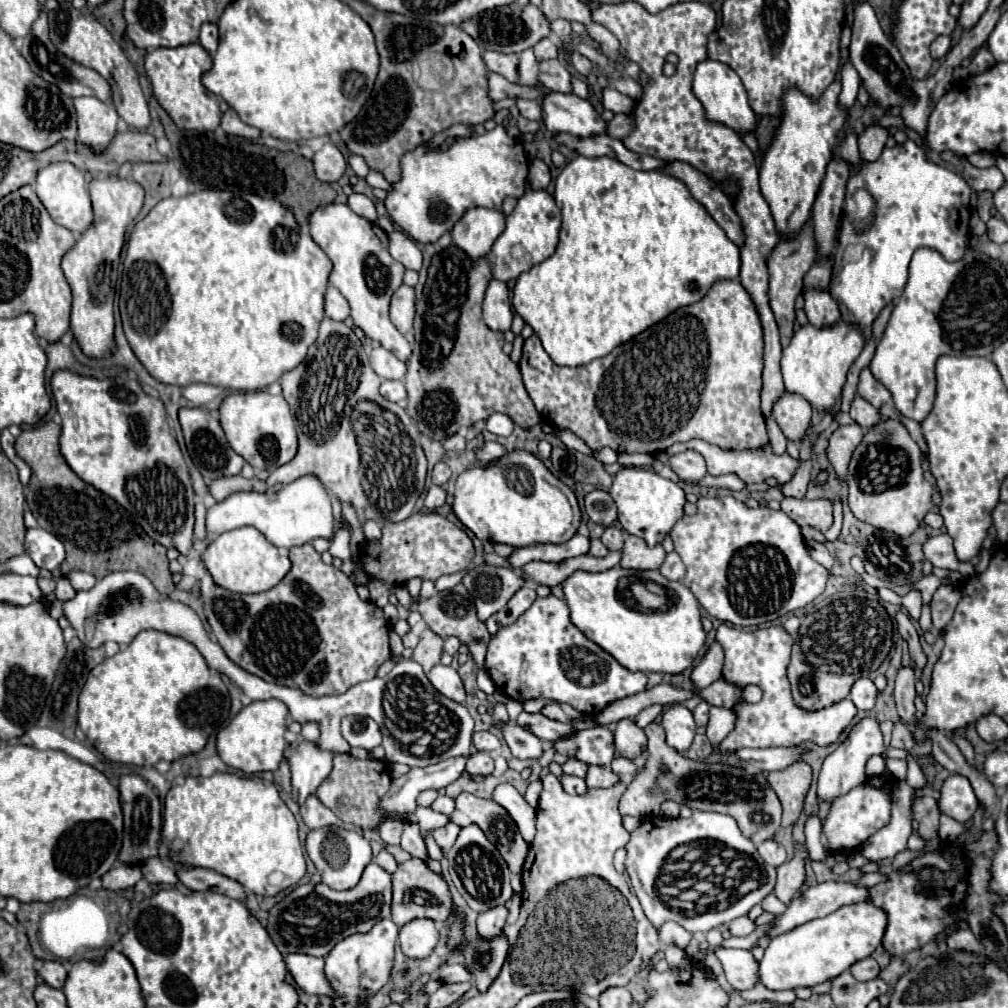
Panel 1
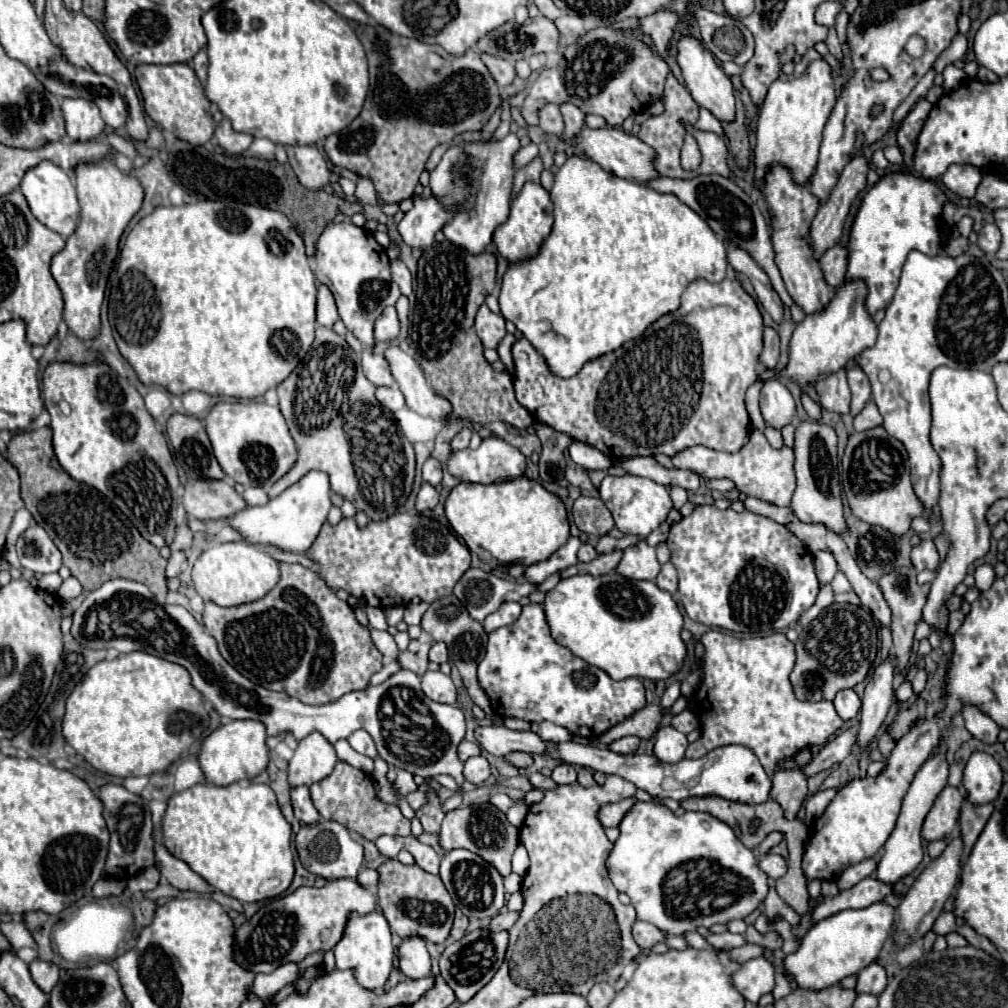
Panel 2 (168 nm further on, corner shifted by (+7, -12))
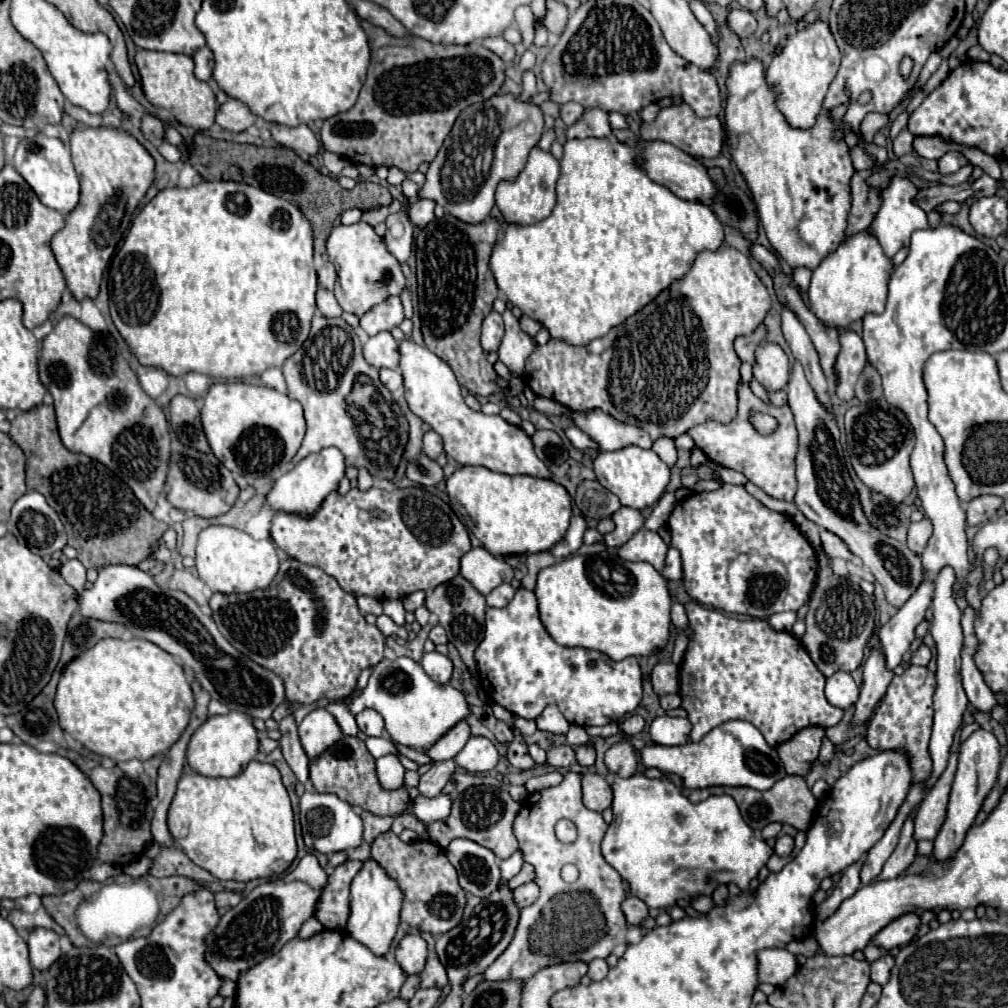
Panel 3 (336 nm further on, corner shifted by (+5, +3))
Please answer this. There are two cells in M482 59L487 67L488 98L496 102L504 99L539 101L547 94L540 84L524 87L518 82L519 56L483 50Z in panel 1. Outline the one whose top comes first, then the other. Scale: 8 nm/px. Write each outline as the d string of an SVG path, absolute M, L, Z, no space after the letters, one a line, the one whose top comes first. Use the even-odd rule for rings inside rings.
M483 50L481 54L485 66L487 67L487 72L502 75L509 83L518 82L519 56L517 54L488 50Z
M487 72L487 84L488 84L488 98L491 101L496 102L504 99L519 99L522 100L534 100L539 101L543 99L544 95L547 94L547 90L542 88L540 84L536 84L535 87L529 88L524 87L516 83L509 83L496 73Z

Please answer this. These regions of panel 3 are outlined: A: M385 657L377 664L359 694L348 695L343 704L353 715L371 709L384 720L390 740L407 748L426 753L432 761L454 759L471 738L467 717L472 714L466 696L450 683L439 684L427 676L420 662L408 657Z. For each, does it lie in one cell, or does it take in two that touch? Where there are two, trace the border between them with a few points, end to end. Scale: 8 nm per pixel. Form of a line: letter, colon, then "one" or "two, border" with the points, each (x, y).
A: two, border (465, 720), (463, 719), (455, 723), (426, 753)

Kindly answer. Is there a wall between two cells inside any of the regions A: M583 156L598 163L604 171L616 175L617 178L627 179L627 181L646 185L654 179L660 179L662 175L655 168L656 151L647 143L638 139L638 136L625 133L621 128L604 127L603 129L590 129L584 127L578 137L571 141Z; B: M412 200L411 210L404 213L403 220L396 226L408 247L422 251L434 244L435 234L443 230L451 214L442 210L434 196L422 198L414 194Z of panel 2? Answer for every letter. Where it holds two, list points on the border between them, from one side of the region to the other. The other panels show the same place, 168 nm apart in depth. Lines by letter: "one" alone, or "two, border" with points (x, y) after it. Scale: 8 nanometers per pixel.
A: one
B: one

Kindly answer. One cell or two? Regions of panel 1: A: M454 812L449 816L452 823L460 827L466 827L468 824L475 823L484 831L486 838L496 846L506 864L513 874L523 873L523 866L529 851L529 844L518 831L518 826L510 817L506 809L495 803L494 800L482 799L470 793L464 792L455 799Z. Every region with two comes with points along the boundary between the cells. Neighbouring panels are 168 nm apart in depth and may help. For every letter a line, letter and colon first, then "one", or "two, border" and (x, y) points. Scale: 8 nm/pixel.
A: one

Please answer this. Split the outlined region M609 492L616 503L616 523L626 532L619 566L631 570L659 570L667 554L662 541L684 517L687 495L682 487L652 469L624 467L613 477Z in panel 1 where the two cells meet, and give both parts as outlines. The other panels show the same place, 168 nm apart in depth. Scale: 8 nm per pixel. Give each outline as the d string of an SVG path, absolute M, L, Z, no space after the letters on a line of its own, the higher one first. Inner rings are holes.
M624 467L613 477L609 489L617 508L617 524L626 534L640 537L647 547L662 544L666 535L684 517L687 495L678 483L665 479L656 471L644 468Z
M626 534L619 566L631 570L659 570L666 559L666 554L662 544L647 547L640 537Z

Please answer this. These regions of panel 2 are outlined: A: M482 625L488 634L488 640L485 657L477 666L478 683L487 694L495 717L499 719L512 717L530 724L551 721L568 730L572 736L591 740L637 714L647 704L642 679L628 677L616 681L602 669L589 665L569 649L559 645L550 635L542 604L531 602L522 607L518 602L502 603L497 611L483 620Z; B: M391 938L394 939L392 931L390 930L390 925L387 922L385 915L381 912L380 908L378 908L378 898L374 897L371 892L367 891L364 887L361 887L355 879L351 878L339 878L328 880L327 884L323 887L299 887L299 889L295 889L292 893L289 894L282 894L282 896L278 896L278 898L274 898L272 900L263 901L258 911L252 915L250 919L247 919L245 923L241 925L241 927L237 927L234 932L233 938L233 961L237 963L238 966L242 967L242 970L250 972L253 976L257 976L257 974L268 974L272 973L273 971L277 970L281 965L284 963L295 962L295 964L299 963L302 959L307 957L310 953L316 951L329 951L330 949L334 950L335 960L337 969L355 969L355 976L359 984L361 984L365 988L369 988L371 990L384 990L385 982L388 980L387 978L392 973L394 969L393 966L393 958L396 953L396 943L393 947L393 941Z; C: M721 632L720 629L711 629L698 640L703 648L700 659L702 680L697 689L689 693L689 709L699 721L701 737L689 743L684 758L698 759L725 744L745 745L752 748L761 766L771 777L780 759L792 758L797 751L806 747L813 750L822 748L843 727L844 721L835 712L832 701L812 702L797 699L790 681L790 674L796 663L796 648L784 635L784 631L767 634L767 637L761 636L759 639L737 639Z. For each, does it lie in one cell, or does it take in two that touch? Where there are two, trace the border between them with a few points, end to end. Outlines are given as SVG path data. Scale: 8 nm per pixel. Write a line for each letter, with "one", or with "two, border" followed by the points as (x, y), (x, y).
A: two, border (522, 607), (519, 616), (513, 622), (499, 626), (488, 634)
B: two, border (377, 909), (364, 914), (353, 910), (348, 915), (342, 934), (334, 949)
C: one

